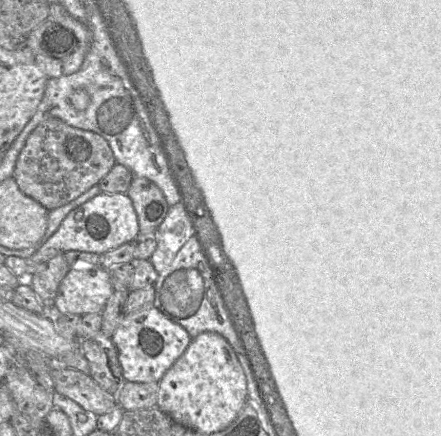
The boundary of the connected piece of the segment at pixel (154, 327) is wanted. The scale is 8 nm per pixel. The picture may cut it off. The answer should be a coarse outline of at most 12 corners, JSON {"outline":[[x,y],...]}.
{"outline":[[153,305],[111,336],[125,380],[159,382],[192,339]]}

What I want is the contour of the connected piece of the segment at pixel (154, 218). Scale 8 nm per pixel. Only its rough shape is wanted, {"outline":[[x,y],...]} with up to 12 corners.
{"outline":[[134,177],[127,194],[139,233],[155,232],[169,210],[151,180]]}

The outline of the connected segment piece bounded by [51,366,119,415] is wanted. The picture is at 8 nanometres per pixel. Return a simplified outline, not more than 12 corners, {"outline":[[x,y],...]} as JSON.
{"outline":[[54,366],[56,395],[102,415],[119,407],[115,395],[88,374]]}

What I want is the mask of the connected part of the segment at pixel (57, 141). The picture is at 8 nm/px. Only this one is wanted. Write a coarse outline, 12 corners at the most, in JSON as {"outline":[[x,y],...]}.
{"outline":[[50,116],[12,178],[49,211],[115,164],[102,136]]}

